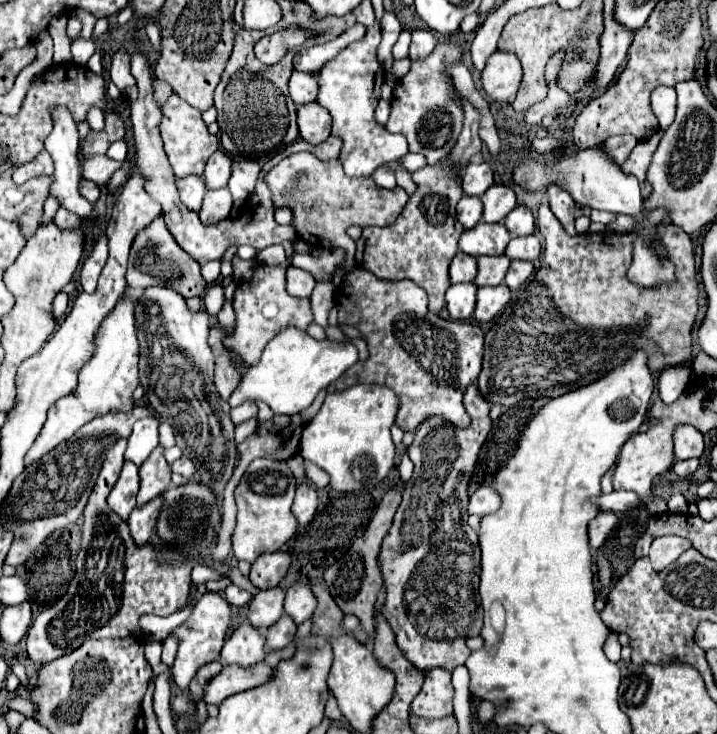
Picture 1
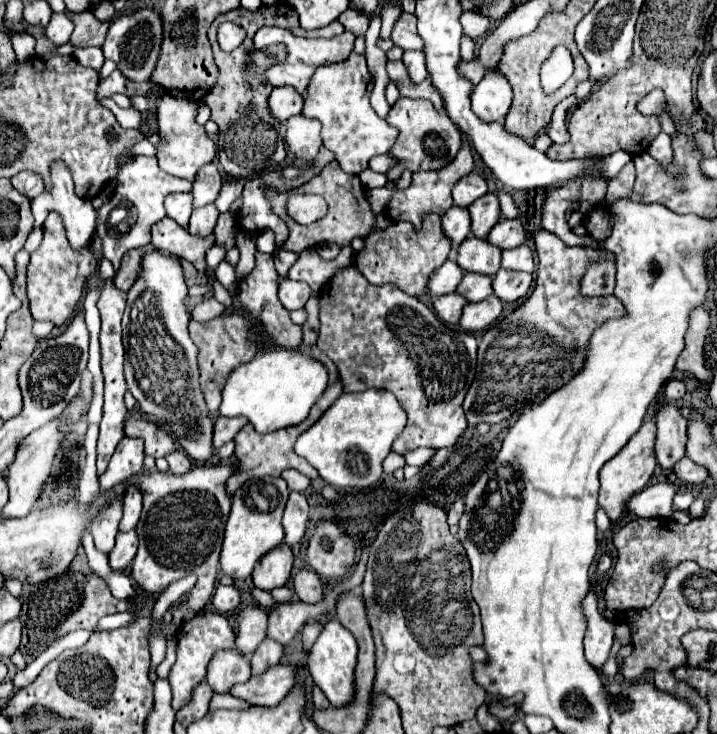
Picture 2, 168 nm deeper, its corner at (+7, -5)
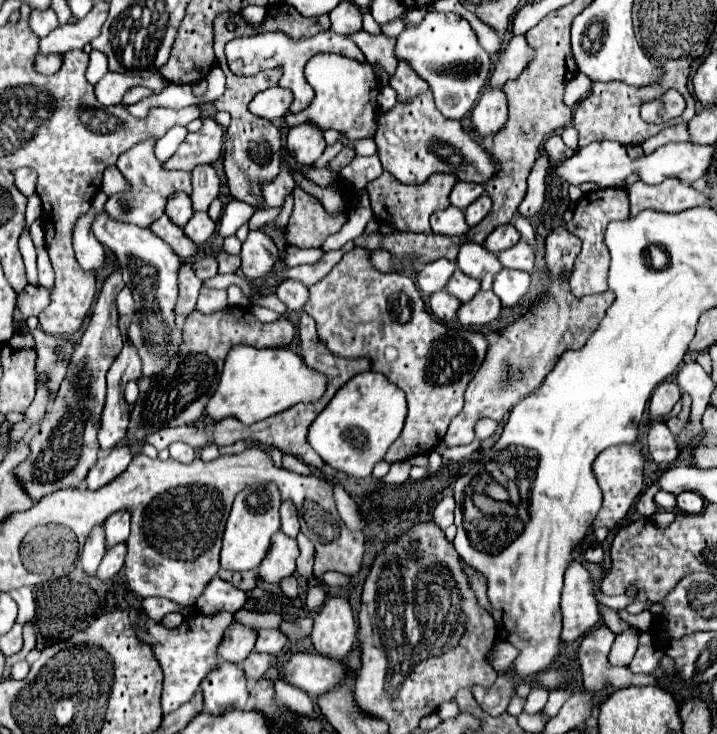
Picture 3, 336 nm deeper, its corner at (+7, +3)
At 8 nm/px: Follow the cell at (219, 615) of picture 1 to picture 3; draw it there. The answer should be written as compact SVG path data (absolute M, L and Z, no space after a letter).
M219 612L217 616L195 614L195 616L187 618L179 628L171 628L171 630L165 628L161 622L151 620L151 618L145 618L145 626L139 628L139 620L141 620L141 614L133 614L131 616L131 626L133 626L137 638L153 648L155 658L163 666L165 680L163 680L161 708L163 708L163 714L169 714L169 712L177 710L181 704L189 702L193 698L193 694L197 692L201 680L211 670L217 668L215 650L221 642L221 636L225 634L229 624L233 622L233 614L229 614L229 612Z

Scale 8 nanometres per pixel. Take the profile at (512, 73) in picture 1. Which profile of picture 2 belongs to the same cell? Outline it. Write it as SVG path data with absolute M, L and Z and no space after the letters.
M487 72L471 94L473 112L485 122L503 122L509 112L513 90L501 72Z

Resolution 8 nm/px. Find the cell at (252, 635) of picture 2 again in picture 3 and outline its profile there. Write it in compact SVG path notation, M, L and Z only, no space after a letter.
M233 622L227 628L223 642L217 648L217 656L225 662L241 664L249 656L249 652L253 650L255 640L257 640L257 632L253 628L247 628L239 622Z

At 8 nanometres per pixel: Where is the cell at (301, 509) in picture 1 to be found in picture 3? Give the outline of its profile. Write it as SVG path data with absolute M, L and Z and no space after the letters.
M291 502L281 504L281 532L295 538L299 534L299 516Z

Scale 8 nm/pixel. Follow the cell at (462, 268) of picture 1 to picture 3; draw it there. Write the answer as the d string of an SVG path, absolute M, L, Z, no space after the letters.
M437 260L437 262L431 262L431 264L425 264L423 270L417 274L417 286L423 294L433 294L433 292L439 292L447 286L447 280L451 278L455 270L455 264L449 262L449 260Z

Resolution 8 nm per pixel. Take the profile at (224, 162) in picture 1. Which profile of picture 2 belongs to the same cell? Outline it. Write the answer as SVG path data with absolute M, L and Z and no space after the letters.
M213 162L199 168L197 178L193 182L193 190L191 190L193 206L205 206L209 202L215 202L215 198L221 190L221 184L223 184L221 174Z

